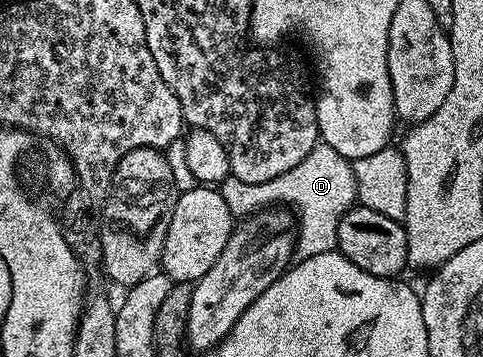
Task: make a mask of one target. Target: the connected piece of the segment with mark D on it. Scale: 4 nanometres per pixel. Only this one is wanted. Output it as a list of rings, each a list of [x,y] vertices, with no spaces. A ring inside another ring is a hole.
[[[322,144],[315,146],[313,152],[297,164],[297,168],[289,168],[289,172],[281,172],[281,176],[273,176],[273,180],[265,180],[265,184],[245,184],[245,180],[230,177],[218,183],[217,189],[225,204],[229,204],[231,215],[239,220],[280,204],[290,208],[297,223],[294,231],[296,259],[321,256],[321,252],[336,249],[339,245],[337,228],[357,202],[352,159]]]

